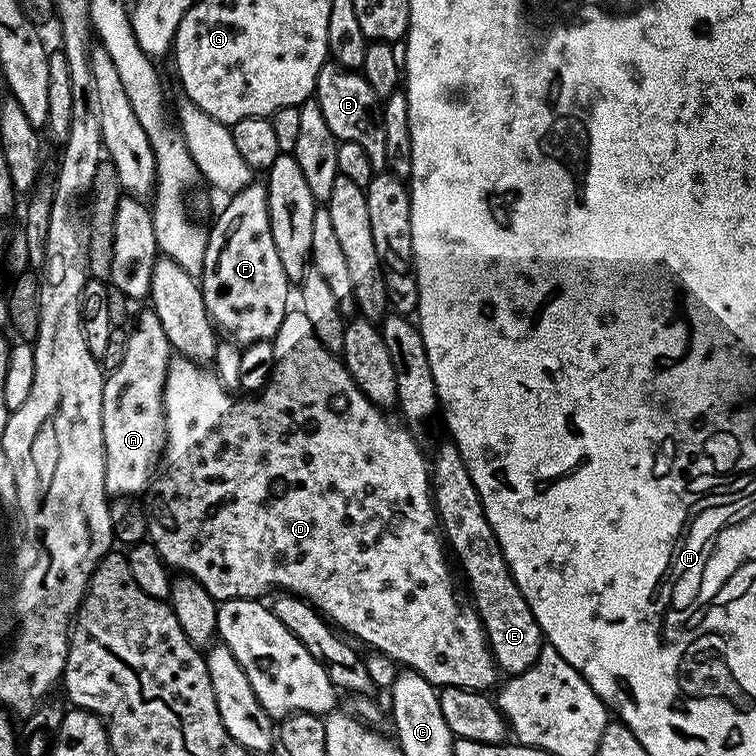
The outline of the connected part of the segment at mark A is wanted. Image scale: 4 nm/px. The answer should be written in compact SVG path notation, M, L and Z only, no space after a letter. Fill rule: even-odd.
M132 331L128 332L128 341L126 342L125 357L122 360L122 364L114 369L112 372L107 373L104 381L104 410L105 416L102 418L102 430L104 431L104 449L106 450L106 490L109 497L112 498L132 498L137 494L135 492L143 493L145 489L149 487L150 481L154 475L154 469L157 467L158 457L161 455L164 446L164 417L161 415L164 406L164 383L166 382L166 370L168 369L168 361L172 359L174 353L172 351L172 343L166 338L166 334L163 336L135 336ZM140 404L140 412L144 416L132 416L136 412L136 407Z

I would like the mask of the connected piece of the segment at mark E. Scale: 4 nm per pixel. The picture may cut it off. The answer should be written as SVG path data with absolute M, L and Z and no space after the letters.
M445 442L437 450L436 461L433 459L430 464L430 484L434 489L432 503L436 506L436 519L443 539L454 553L455 563L457 560L464 571L464 580L472 595L471 607L476 609L476 615L482 622L488 649L492 651L497 669L508 676L517 676L530 670L530 666L536 664L540 649L545 647L546 641L526 598L522 598L522 590L518 590L510 574L502 546L486 518L482 498L455 444Z

